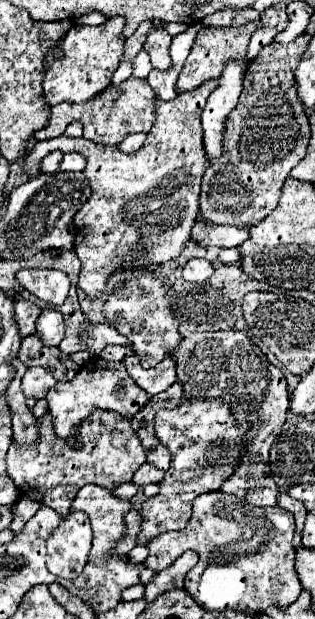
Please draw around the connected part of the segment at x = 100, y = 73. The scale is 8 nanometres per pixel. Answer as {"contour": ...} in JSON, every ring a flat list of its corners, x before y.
{"contour":[[123,17,109,19,105,25,99,27,83,27,77,25,73,27,65,39,47,55,47,73,43,81,45,89,45,99,49,105,59,105,59,103,81,103,89,101,101,91,105,91,111,85,111,77,115,69,119,67,119,61,123,57]]}

